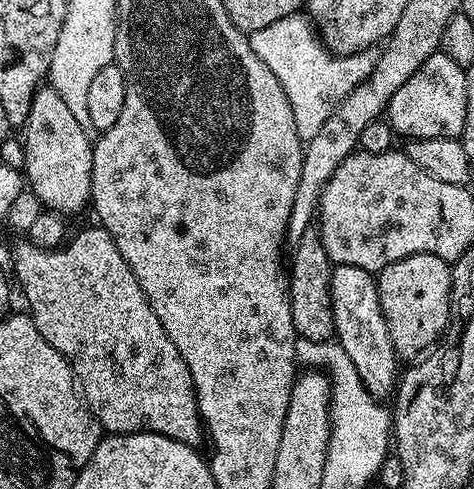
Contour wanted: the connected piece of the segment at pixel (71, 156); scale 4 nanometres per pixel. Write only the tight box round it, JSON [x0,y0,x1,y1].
[23,87,94,215]

